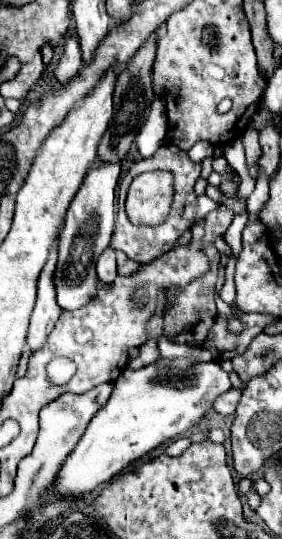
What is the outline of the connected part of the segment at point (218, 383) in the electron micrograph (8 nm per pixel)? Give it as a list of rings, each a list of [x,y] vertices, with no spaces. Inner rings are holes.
[[[189,356],[171,358],[171,360],[161,360],[159,358],[157,362],[147,364],[139,370],[125,368],[123,374],[117,378],[113,394],[109,396],[107,404],[93,416],[93,420],[89,422],[83,438],[79,440],[75,450],[69,454],[69,458],[61,466],[51,496],[53,498],[67,496],[67,494],[69,496],[83,496],[83,494],[91,492],[93,488],[97,488],[99,484],[109,482],[115,474],[119,474],[131,462],[143,458],[147,452],[167,444],[175,436],[179,436],[179,434],[187,432],[189,428],[193,428],[195,424],[199,424],[199,420],[213,408],[215,398],[219,394],[227,392],[229,388],[231,388],[229,374],[215,360],[195,362]]]

